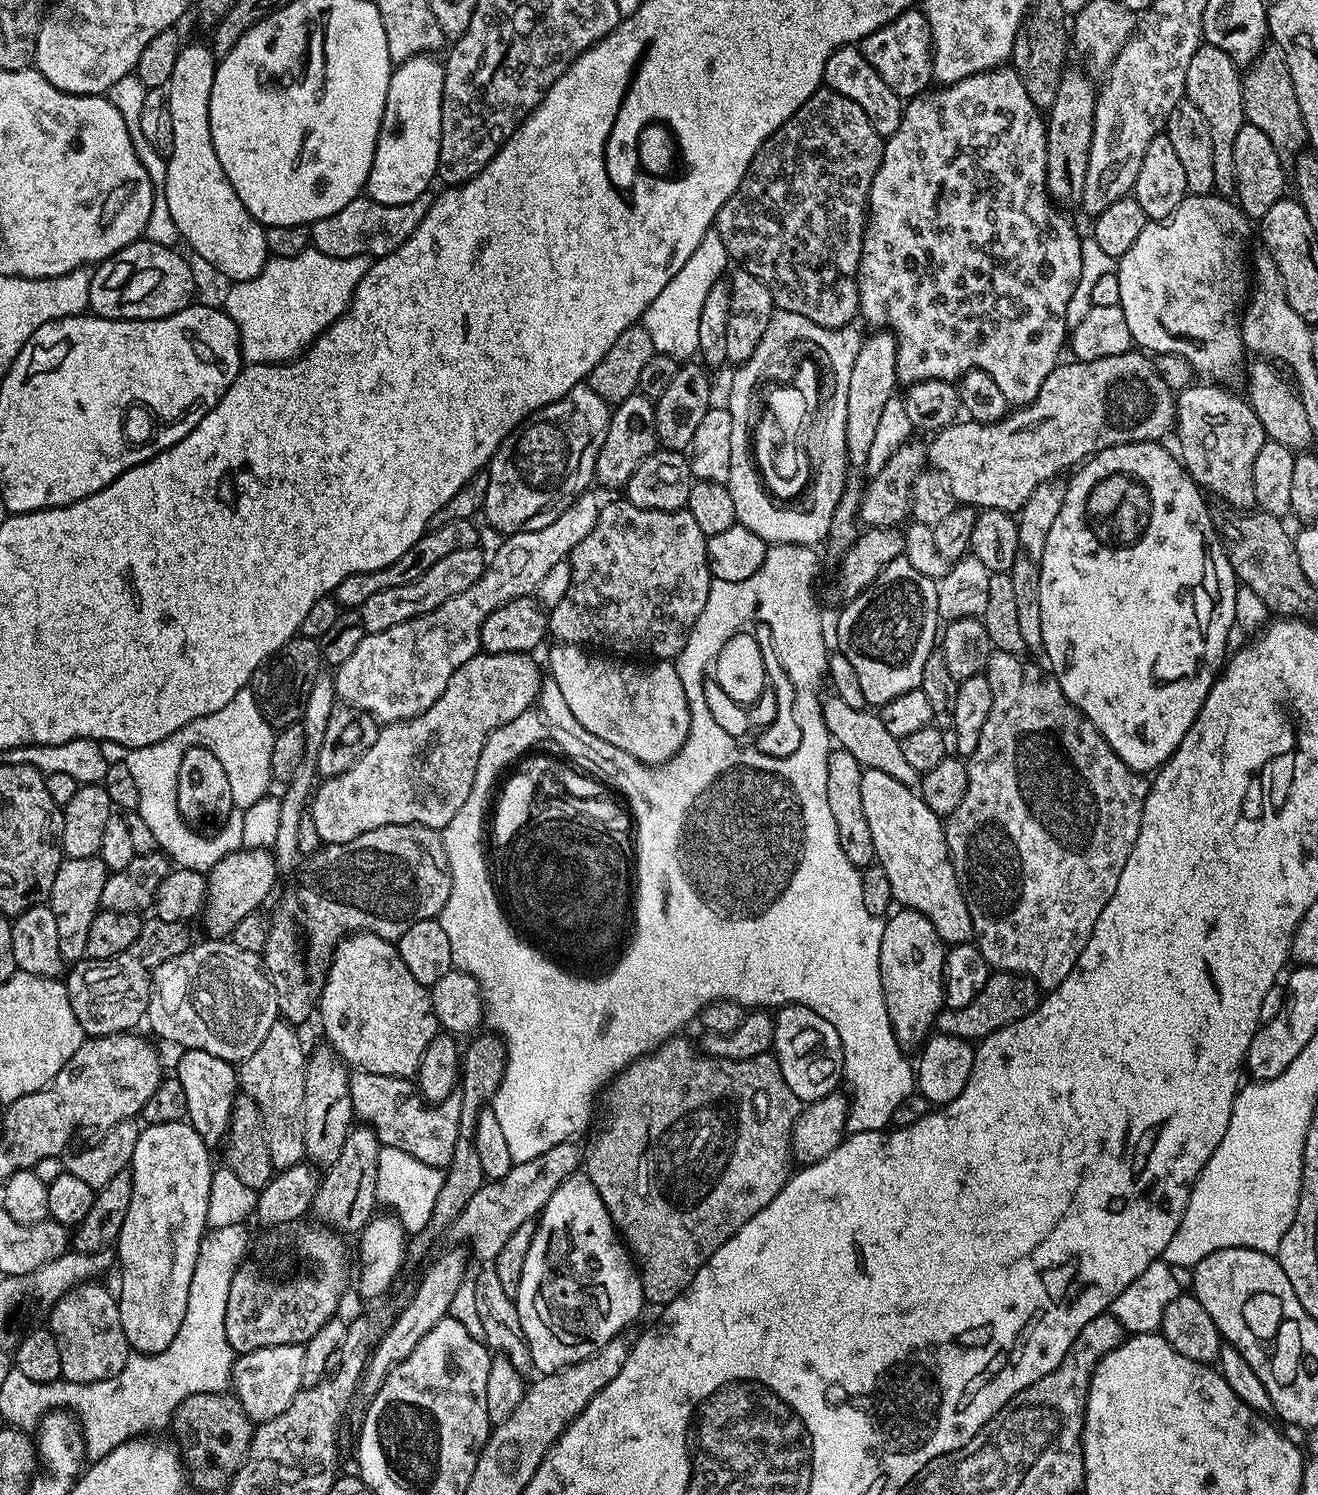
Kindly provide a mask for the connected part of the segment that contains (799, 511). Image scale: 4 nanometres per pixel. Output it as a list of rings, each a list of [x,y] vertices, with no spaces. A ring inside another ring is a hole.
[[[773,311],[770,326],[766,326],[766,334],[762,334],[762,342],[758,342],[758,348],[748,359],[748,363],[737,367],[732,376],[732,389],[728,392],[726,407],[730,418],[734,422],[734,430],[730,430],[730,478],[728,489],[730,498],[734,498],[734,514],[736,523],[741,524],[746,530],[754,530],[769,545],[773,544],[806,544],[816,546],[816,543],[827,541],[830,522],[834,518],[834,510],[842,498],[846,481],[843,476],[850,471],[846,442],[844,441],[844,423],[846,422],[846,393],[850,387],[850,370],[854,366],[854,358],[858,354],[862,343],[861,333],[855,332],[855,327],[827,328],[818,326],[818,322],[810,322],[810,318],[802,318],[802,314],[790,314],[789,312]],[[802,336],[816,340],[817,344],[823,344],[832,356],[832,364],[836,367],[839,376],[839,387],[836,391],[836,404],[832,404],[832,420],[828,420],[828,428],[824,424],[816,424],[816,412],[808,412],[812,408],[812,396],[820,396],[820,392],[812,392],[812,388],[798,390],[798,394],[790,394],[790,400],[770,400],[776,406],[776,412],[786,412],[792,416],[792,430],[798,432],[798,444],[796,450],[804,452],[806,456],[806,478],[800,486],[802,498],[798,498],[798,506],[790,502],[790,508],[783,508],[766,498],[765,491],[761,491],[758,478],[748,460],[746,440],[758,438],[758,432],[762,430],[762,420],[746,426],[748,402],[754,390],[753,381],[757,373],[772,362],[772,358],[778,355],[786,347],[797,345]]]

